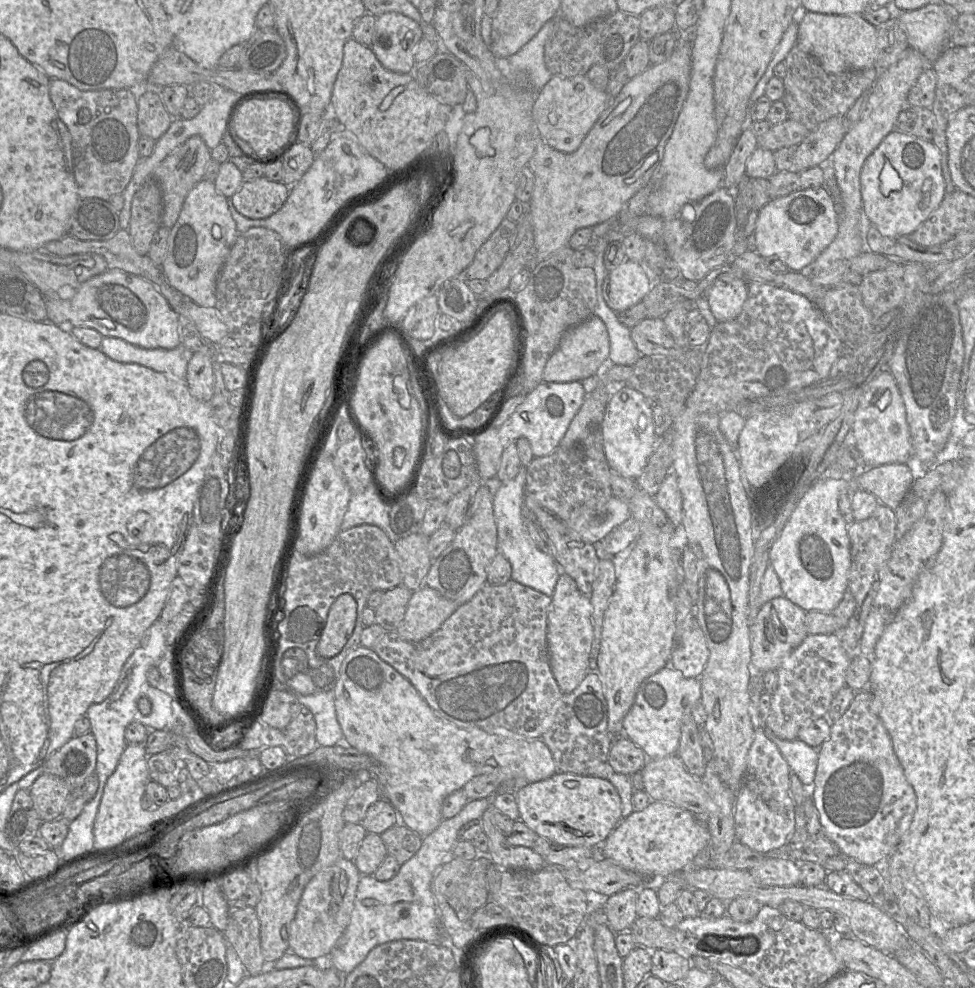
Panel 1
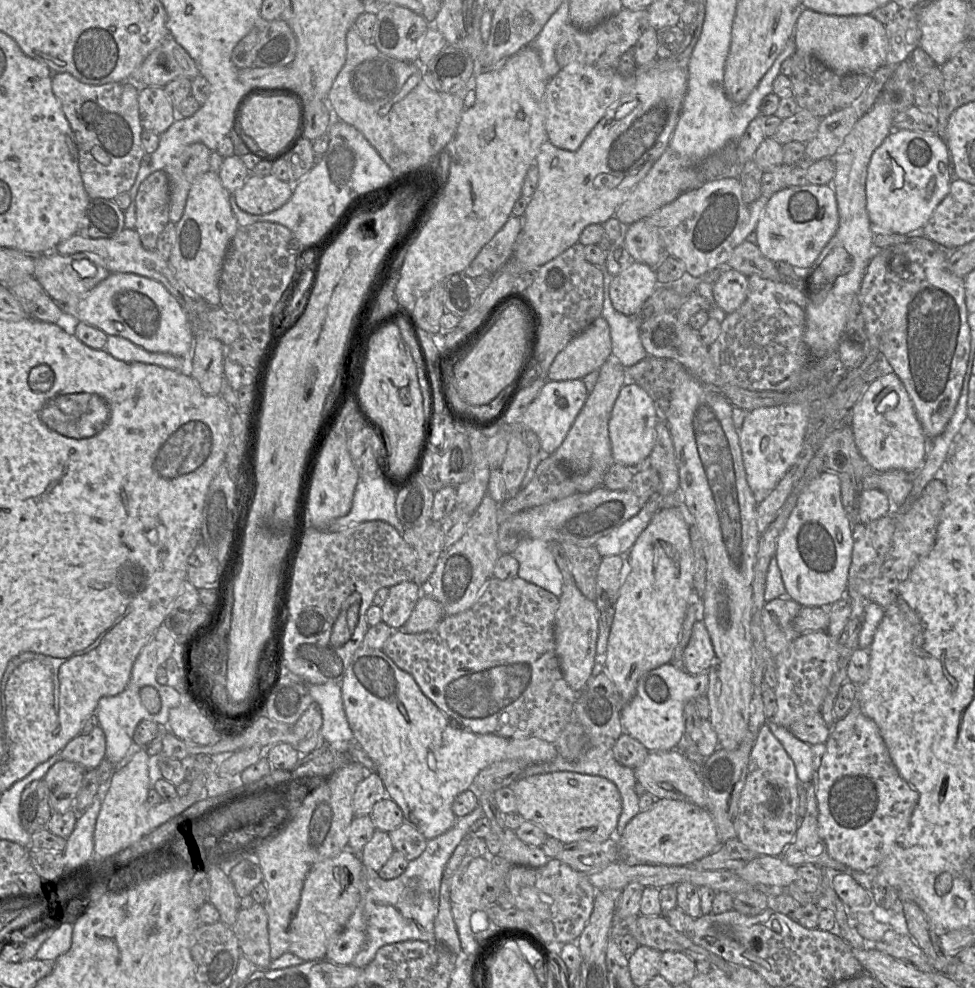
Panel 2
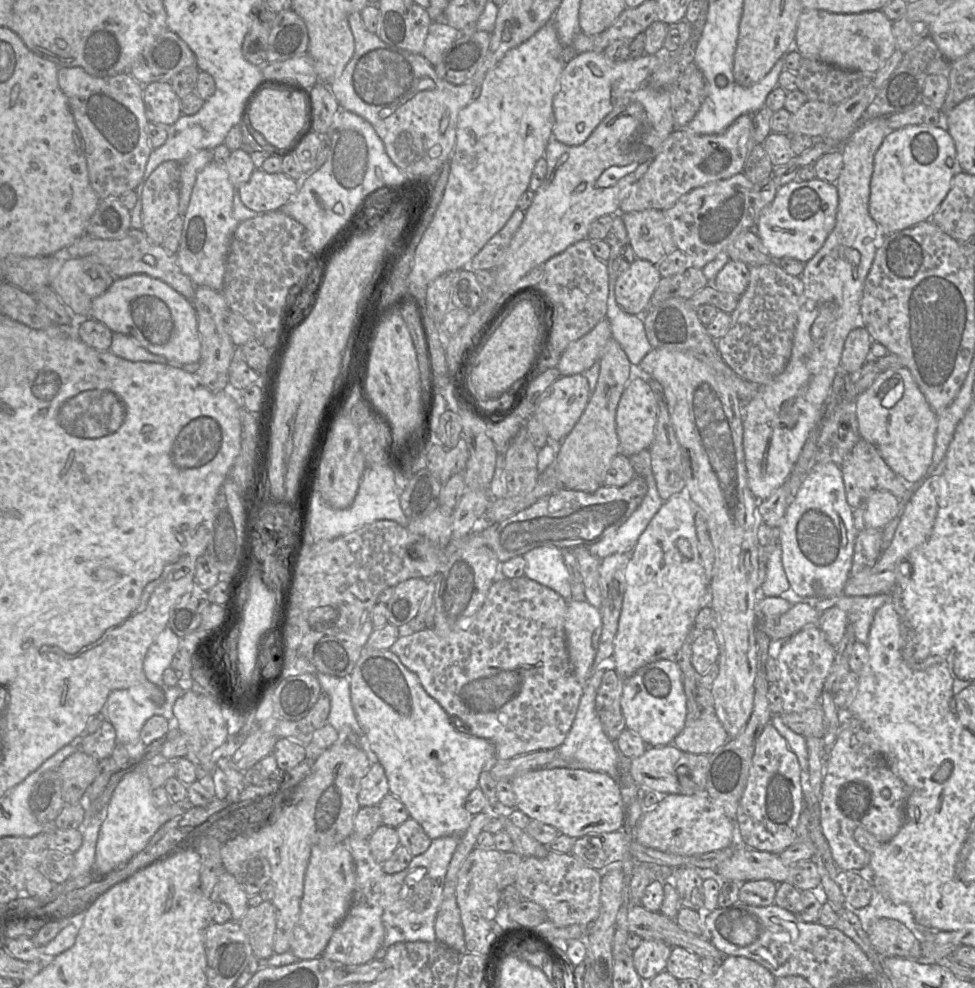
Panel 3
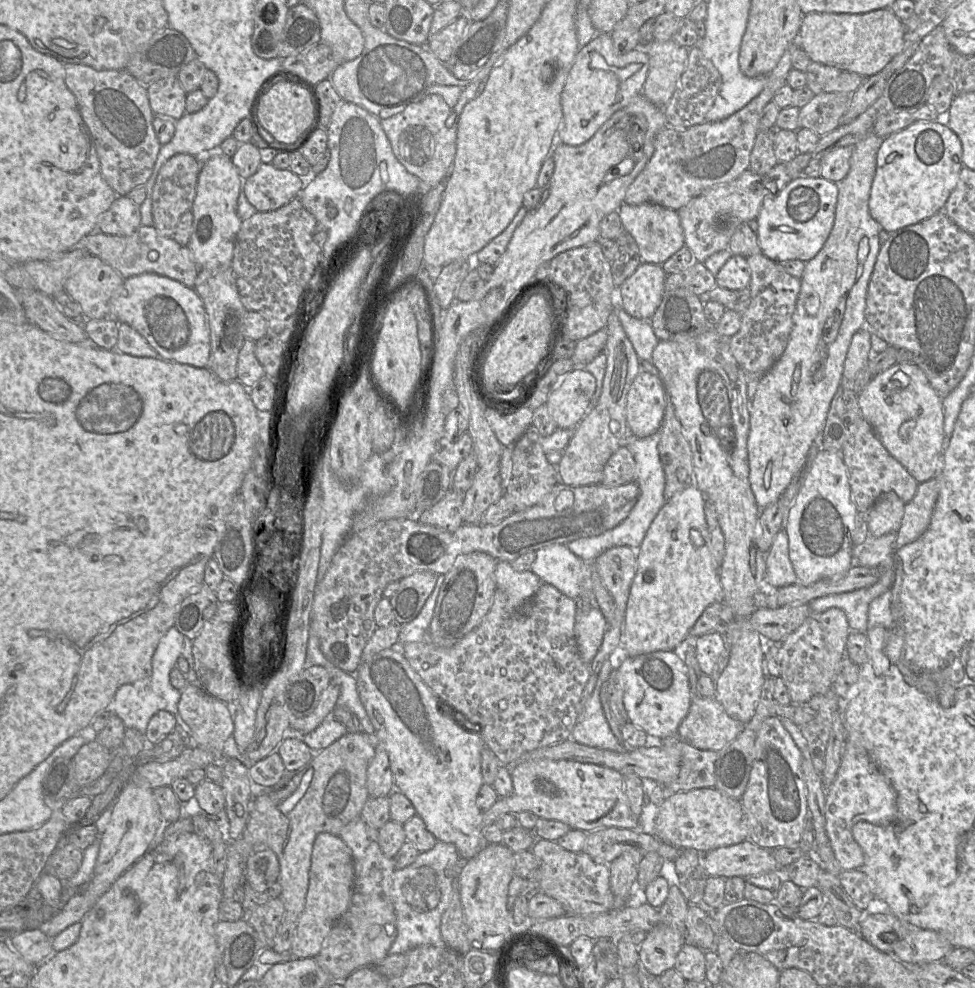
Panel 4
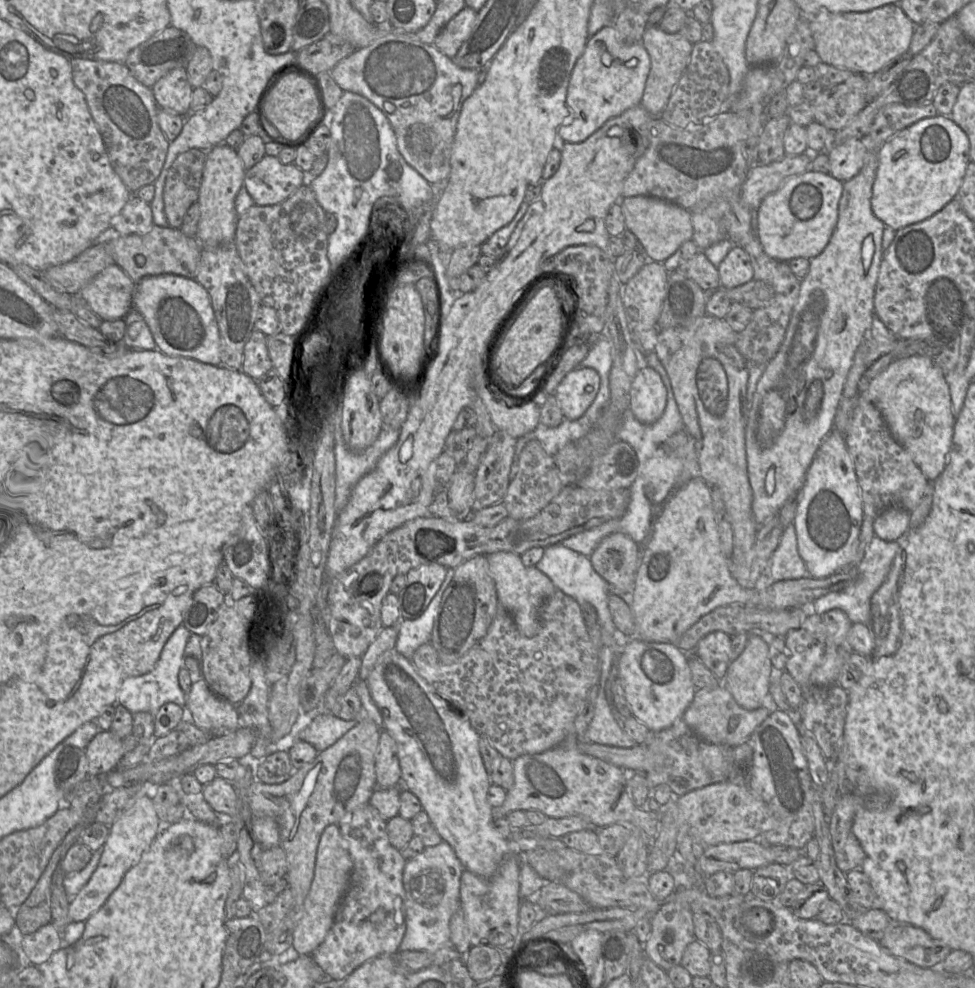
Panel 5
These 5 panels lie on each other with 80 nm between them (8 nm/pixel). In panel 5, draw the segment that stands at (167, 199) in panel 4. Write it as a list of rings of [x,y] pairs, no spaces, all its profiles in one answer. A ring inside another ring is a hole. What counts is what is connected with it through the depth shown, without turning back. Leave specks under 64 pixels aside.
[[[193,148],[180,153],[168,170],[163,189],[164,212],[171,228],[180,228],[187,210],[198,200],[202,175],[206,161],[206,152]]]

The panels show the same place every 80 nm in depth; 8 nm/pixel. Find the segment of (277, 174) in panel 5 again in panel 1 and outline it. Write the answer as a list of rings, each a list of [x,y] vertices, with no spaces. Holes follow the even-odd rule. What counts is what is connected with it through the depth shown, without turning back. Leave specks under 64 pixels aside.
[[[260,177],[243,181],[231,200],[236,210],[250,219],[270,217],[282,208],[290,194],[290,187]]]

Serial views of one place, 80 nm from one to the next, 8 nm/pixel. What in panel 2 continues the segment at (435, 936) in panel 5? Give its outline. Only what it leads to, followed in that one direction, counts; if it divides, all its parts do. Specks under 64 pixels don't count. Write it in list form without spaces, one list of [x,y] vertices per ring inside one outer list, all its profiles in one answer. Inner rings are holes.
[[[478,805],[471,813],[457,818],[449,830],[428,840],[423,853],[409,861],[406,870],[394,879],[383,880],[377,872],[368,871],[364,903],[367,938],[364,947],[353,959],[352,966],[364,968],[374,959],[377,951],[388,944],[409,940],[436,943],[434,921],[438,913],[444,868],[469,828],[482,816],[482,806]]]

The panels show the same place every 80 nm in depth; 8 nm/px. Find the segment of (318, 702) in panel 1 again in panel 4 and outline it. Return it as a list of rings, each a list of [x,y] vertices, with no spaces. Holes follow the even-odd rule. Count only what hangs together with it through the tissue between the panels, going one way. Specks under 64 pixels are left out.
[[[330,668],[328,671],[331,675],[331,682],[340,687],[337,706],[344,706],[350,710],[358,718],[363,732],[372,736],[373,725],[360,700],[355,675],[338,668]]]

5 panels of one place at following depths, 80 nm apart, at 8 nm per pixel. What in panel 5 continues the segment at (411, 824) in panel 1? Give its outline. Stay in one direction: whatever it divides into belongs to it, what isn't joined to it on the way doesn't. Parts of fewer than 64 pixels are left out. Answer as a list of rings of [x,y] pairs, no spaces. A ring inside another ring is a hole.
[[[395,648],[381,654],[372,671],[366,679],[370,695],[381,714],[381,730],[386,731],[396,742],[398,748],[398,758],[401,768],[401,786],[412,792],[420,800],[423,811],[425,811],[443,841],[447,842],[455,851],[464,868],[482,878],[490,878],[497,871],[502,860],[513,852],[513,844],[502,838],[494,829],[494,819],[492,817],[492,807],[487,802],[487,792],[491,785],[490,776],[487,773],[482,757],[479,752],[479,733],[472,727],[470,721],[459,716],[455,707],[452,707],[446,700],[441,698],[434,688],[423,679],[416,671],[410,659],[401,655]]]

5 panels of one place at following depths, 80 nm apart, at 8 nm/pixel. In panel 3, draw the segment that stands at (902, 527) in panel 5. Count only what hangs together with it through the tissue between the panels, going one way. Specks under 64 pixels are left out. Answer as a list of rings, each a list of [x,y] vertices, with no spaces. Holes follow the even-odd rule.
[[[889,491],[870,492],[862,503],[862,520],[865,527],[883,529],[900,515],[903,505],[904,503]]]

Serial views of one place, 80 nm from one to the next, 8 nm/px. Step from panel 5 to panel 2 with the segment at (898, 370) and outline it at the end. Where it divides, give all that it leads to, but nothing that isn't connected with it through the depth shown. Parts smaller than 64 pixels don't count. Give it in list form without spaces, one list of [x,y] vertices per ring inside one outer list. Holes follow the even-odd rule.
[[[893,371],[866,387],[851,409],[850,425],[860,455],[873,470],[900,469],[915,474],[922,467],[929,450],[929,440],[903,383]]]

